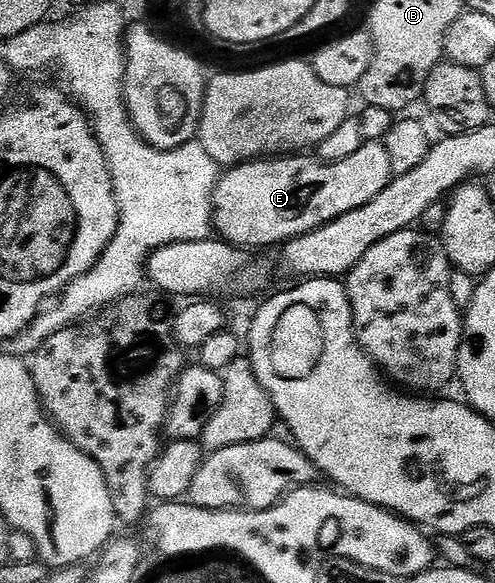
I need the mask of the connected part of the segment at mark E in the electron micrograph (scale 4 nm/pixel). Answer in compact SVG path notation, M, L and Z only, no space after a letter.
M364 142L353 156L336 162L321 162L315 156L303 157L307 156L268 156L224 169L211 190L209 213L214 233L222 241L240 248L278 247L337 220L337 216L345 216L345 212L353 212L353 208L361 208L361 204L369 204L369 200L388 186L393 177L389 152L385 152L382 142Z

